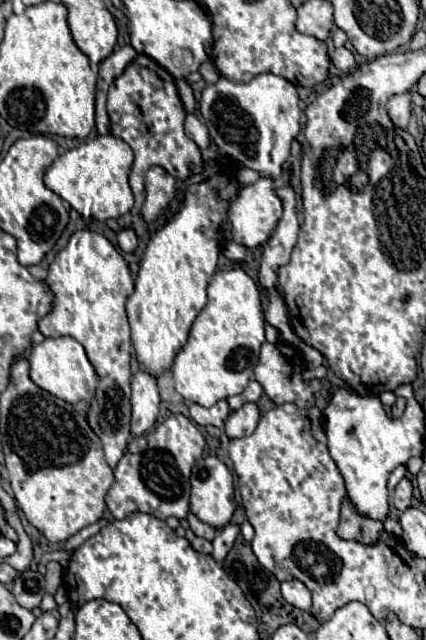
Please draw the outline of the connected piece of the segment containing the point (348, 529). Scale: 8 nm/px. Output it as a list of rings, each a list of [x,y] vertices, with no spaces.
[[[348,496],[342,500],[342,512],[340,512],[340,526],[338,526],[338,536],[346,540],[360,540],[360,542],[370,542],[374,544],[380,536],[382,522],[372,520],[360,512],[356,512],[356,506],[348,500]]]

